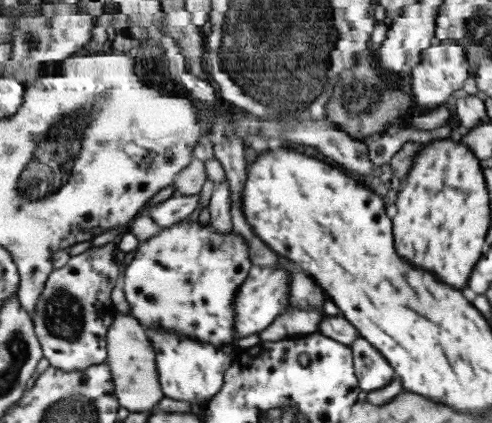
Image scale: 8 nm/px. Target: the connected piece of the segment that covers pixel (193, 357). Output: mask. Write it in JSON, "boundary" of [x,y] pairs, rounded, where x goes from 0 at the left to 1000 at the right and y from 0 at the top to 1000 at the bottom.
{"boundary":[[[303,780],[301,792],[319,832],[319,863],[325,875],[325,901],[339,939],[376,946],[390,955],[421,955],[447,931],[455,913],[455,889],[472,865],[472,849],[435,813],[413,811],[364,790],[329,780]]]}

